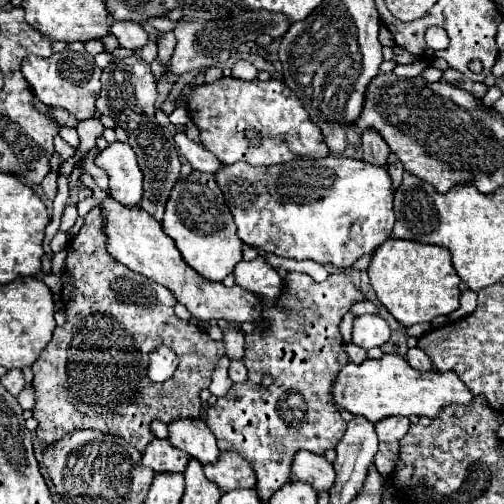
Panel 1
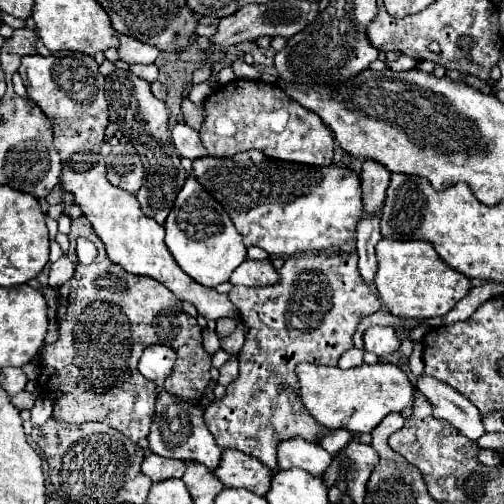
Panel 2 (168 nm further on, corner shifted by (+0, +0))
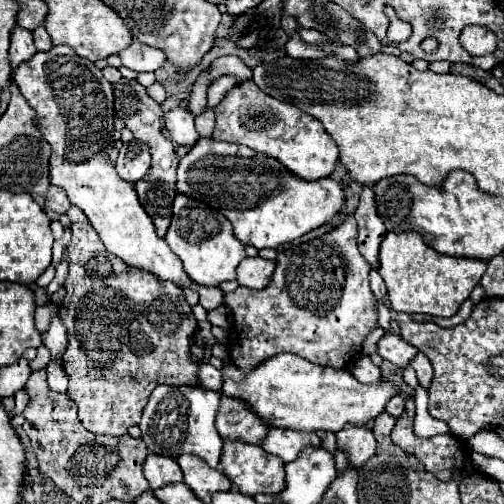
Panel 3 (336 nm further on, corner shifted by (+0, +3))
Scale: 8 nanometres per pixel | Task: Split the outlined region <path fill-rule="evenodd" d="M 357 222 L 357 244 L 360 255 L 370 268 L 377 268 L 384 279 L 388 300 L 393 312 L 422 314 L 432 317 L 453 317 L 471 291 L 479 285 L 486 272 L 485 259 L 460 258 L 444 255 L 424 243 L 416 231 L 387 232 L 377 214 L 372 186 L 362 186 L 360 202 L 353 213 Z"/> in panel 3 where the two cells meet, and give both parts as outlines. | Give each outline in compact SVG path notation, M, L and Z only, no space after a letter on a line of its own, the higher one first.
M362 186L360 202L353 213L357 222L357 244L360 255L370 268L379 268L379 249L387 229L377 214L372 186Z
M416 231L387 232L379 249L380 276L384 279L393 312L422 314L432 317L453 317L471 291L479 285L486 272L485 259L460 258L444 255L424 243Z

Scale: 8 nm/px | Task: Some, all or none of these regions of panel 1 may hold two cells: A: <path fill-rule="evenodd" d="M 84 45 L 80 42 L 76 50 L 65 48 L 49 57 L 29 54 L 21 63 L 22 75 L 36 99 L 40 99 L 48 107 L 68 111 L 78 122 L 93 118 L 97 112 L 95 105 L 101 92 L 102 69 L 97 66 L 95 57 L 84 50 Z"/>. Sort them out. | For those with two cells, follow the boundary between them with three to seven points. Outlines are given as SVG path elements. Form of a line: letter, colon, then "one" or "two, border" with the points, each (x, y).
A: one

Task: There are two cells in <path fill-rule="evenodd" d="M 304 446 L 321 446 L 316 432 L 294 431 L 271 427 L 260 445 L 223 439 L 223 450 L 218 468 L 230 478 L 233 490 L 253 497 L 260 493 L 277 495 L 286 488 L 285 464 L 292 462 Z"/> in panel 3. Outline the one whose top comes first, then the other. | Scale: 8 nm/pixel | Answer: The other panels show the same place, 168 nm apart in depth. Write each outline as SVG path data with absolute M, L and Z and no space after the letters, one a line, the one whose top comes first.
M271 427L260 443L260 447L266 453L280 457L285 464L296 459L304 446L321 446L321 440L316 432L297 432L293 429Z
M223 439L223 450L219 469L230 478L233 490L253 497L260 493L277 495L286 488L285 463L275 455L266 453L260 445Z

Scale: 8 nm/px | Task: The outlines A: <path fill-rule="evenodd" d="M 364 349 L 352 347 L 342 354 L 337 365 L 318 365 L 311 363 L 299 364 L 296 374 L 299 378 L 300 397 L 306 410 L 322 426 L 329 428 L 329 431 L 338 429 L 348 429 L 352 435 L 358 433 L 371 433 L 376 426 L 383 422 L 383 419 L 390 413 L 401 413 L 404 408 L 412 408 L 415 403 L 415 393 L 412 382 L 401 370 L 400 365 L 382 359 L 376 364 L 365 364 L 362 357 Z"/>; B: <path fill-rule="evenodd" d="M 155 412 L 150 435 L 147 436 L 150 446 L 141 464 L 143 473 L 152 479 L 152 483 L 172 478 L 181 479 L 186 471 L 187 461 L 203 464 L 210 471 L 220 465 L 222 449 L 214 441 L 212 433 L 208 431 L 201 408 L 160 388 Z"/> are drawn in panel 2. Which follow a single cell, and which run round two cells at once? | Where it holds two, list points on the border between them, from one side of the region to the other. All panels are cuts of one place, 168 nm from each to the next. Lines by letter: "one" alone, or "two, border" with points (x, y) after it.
A: two, border (363, 363), (349, 368), (342, 368), (337, 365)
B: two, border (148, 450), (166, 457), (181, 459), (184, 462)

